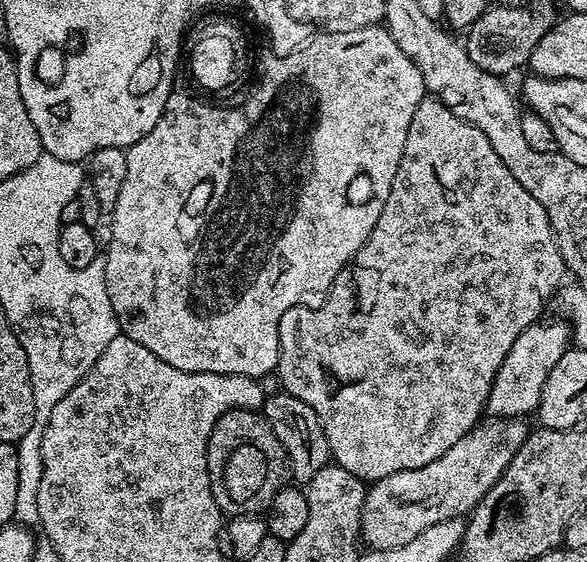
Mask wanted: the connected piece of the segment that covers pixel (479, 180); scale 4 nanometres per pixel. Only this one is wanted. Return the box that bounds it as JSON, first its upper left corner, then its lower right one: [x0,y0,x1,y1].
[276,97,564,481]

